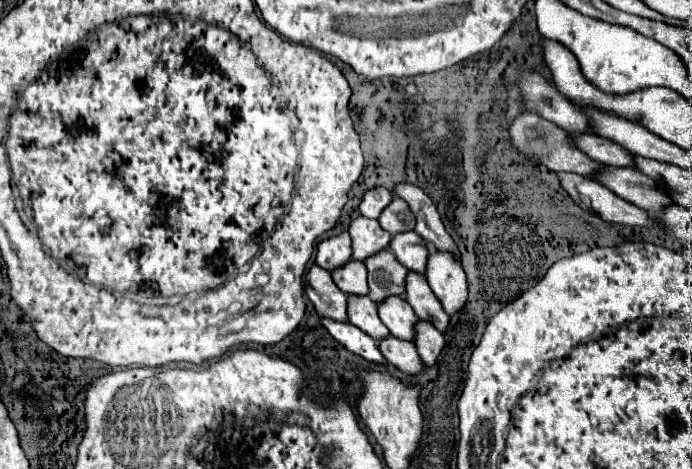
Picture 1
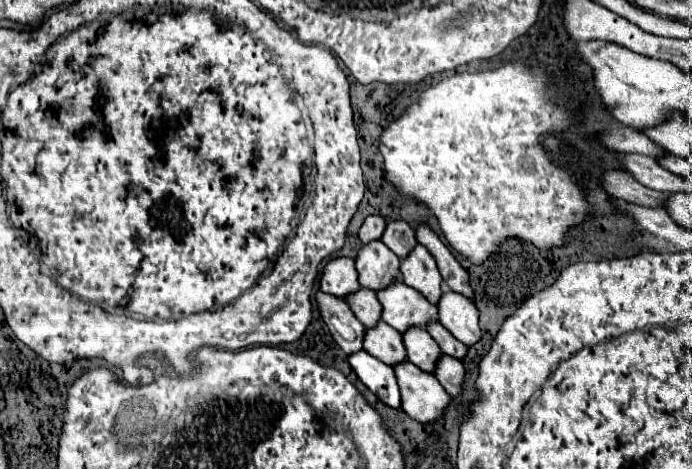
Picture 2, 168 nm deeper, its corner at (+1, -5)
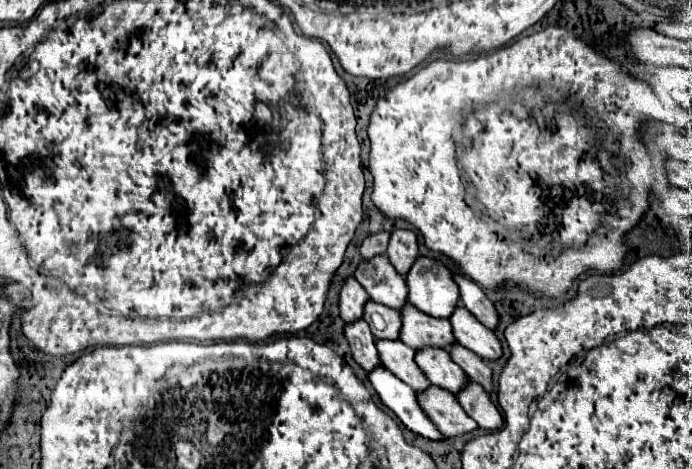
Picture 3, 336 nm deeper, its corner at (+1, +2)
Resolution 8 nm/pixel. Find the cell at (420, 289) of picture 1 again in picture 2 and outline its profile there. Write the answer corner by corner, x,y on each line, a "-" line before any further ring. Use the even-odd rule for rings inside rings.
433,323
431,327
427,327
427,333
437,341
437,345
441,347
441,351
443,351
445,355
451,355
451,357
455,357
455,359
459,359
459,361
465,359
467,347
465,347
463,343
459,343
441,323

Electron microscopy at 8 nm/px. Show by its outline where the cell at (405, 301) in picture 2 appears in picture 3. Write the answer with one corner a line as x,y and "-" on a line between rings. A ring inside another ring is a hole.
407,302
407,308
403,308
401,316
403,324
399,338
413,350
419,350
423,346
447,348
451,342
455,342
449,320
427,316
425,312
419,312
411,302

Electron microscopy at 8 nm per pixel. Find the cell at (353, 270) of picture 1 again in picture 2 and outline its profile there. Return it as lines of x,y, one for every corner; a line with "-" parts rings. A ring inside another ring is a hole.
359,289
353,297
351,297
351,303
349,303
351,311
357,315
357,319
365,325
365,327
375,327
379,321
381,321
381,303
377,299
377,295
373,291
367,291
367,289

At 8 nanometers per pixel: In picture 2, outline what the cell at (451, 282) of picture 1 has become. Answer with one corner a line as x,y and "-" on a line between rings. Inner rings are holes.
447,291
443,293
437,307
439,307
439,323
451,335
455,335
455,339
459,339
467,347
481,341
479,311
471,301
463,299
459,293

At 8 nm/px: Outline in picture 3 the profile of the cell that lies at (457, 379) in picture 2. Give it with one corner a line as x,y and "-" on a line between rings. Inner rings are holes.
467,378
467,388
463,392
457,392
459,404
465,408
465,412
485,430
497,430
503,424
501,412
491,402
489,394
481,384
475,384

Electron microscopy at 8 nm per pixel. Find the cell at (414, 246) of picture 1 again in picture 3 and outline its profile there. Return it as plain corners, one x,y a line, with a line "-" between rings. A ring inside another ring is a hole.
417,256
405,280
409,288
409,302
421,312
437,318
449,318
453,314
459,300
459,288
443,262

